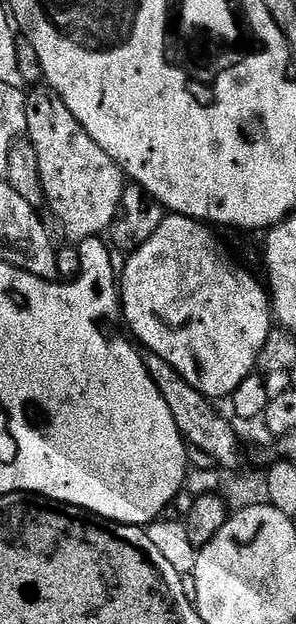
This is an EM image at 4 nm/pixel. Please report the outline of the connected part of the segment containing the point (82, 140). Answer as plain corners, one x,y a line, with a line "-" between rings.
48,87
27,96
27,140
35,147
35,155
39,155
45,205
57,216
62,231
73,240
70,242
101,237
113,224
127,184
115,159
83,131
79,119
67,111
63,99

